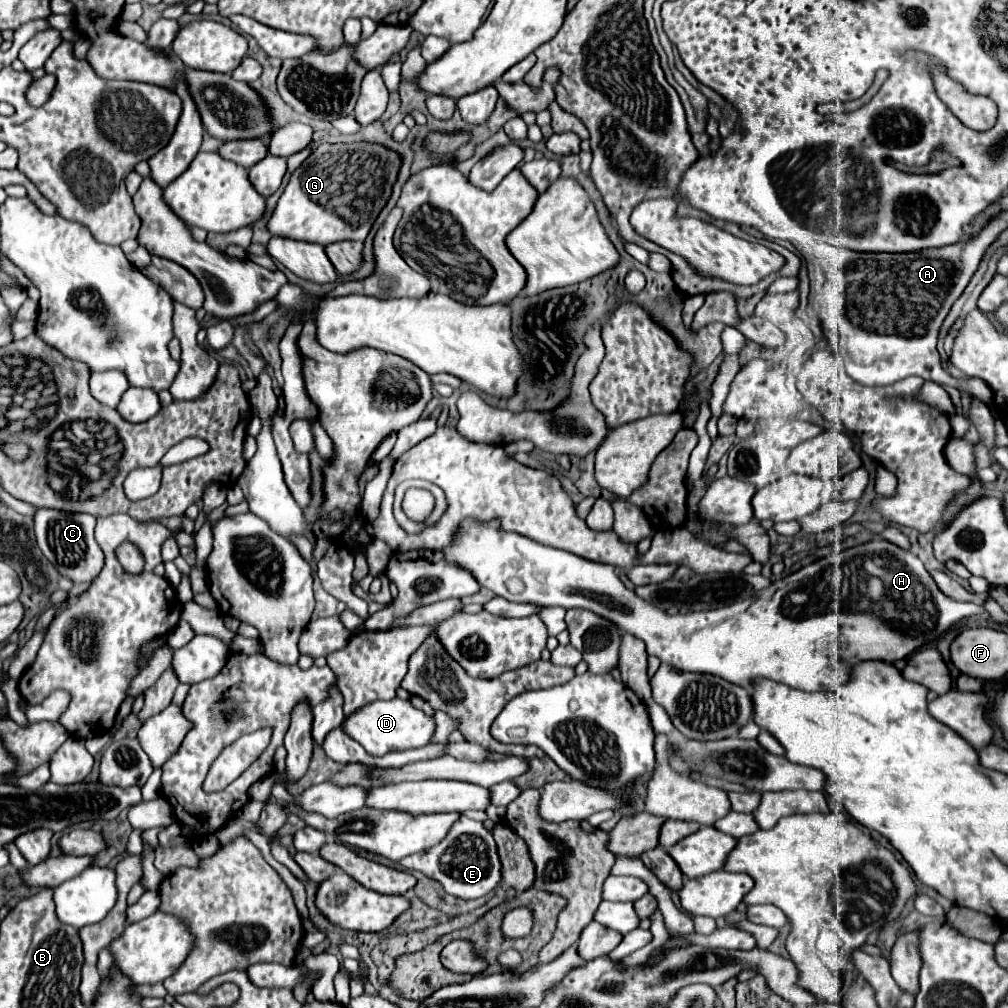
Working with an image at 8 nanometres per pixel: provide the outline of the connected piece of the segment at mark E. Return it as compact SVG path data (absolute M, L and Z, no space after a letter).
M460 817L456 825L448 831L440 845L434 845L430 851L408 855L400 861L402 867L410 871L420 871L426 877L438 881L446 893L460 899L476 899L492 893L500 885L500 859L496 853L494 837L480 821Z

